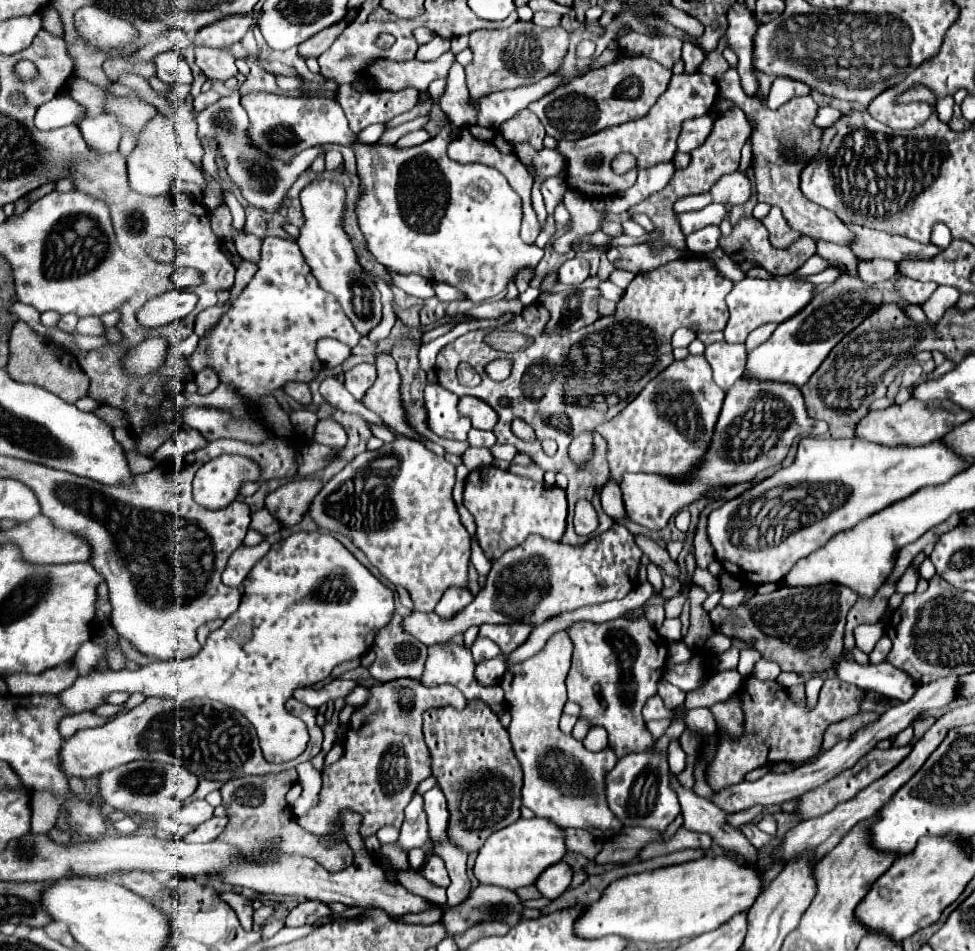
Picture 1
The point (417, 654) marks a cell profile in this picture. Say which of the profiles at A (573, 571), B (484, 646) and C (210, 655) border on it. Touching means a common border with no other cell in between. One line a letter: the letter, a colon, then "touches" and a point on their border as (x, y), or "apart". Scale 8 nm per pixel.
A: touches (411, 635)
B: apart
C: touches (380, 628)

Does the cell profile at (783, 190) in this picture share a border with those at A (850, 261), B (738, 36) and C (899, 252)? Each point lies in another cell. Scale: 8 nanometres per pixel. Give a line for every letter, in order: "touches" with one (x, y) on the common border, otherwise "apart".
A: touches (832, 242)
B: touches (742, 86)
C: touches (854, 235)

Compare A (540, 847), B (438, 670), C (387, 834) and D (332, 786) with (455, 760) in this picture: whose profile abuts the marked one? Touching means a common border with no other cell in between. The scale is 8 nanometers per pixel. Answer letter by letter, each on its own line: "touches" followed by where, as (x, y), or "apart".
A: touches (496, 831)
B: touches (484, 702)
C: apart
D: touches (423, 733)

